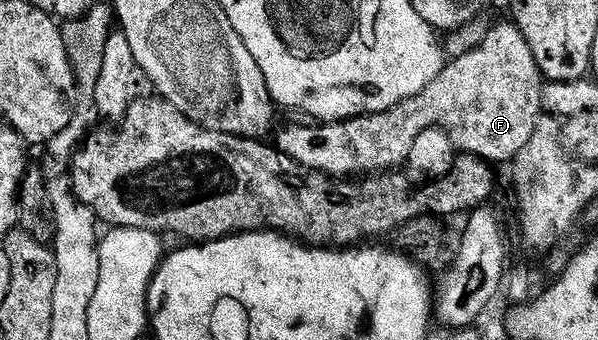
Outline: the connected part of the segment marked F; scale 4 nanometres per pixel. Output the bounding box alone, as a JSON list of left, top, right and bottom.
[274,21,544,177]

